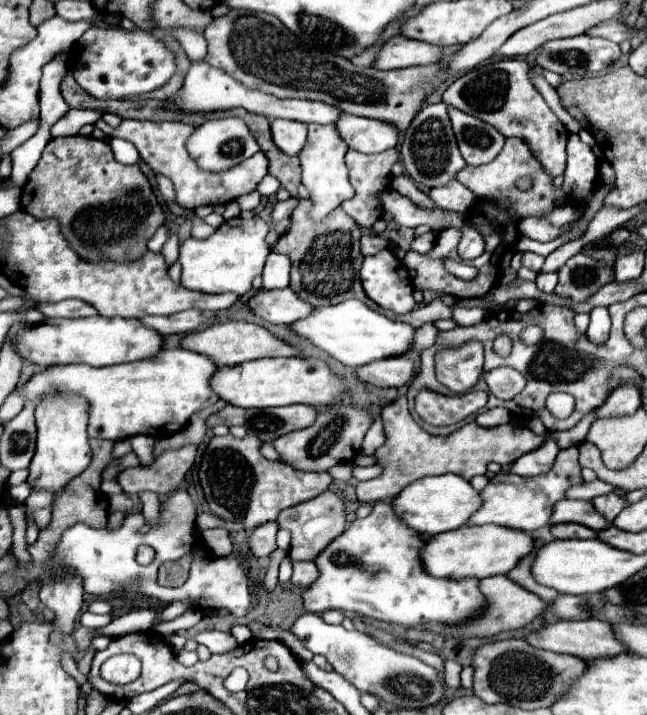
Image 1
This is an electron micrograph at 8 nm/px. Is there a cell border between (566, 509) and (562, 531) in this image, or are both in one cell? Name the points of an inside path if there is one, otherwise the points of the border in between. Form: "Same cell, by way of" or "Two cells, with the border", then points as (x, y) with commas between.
Two cells, with the border (550, 525), (560, 523), (579, 523), (583, 526), (587, 526), (587, 528), (591, 528), (591, 530), (594, 530), (597, 533)

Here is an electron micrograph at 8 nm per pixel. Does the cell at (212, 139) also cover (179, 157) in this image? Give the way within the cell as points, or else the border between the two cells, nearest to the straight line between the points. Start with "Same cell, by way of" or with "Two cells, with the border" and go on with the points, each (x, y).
Two cells, with the border (198, 127), (191, 134), (187, 142), (187, 150), (191, 154), (192, 159), (195, 159), (195, 162), (204, 171), (213, 171)

